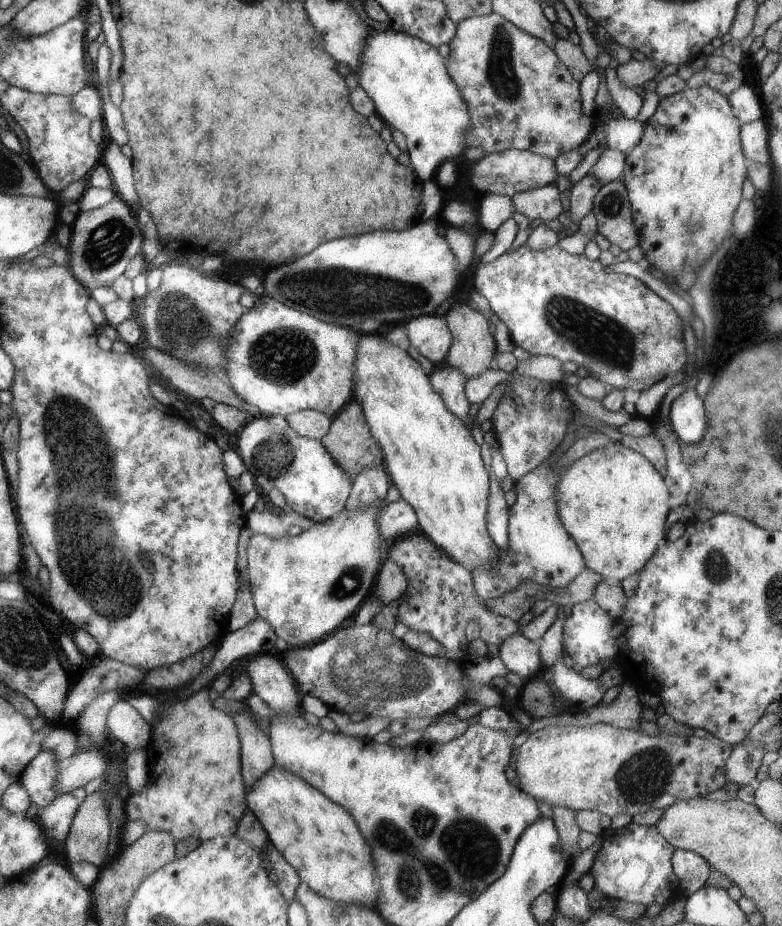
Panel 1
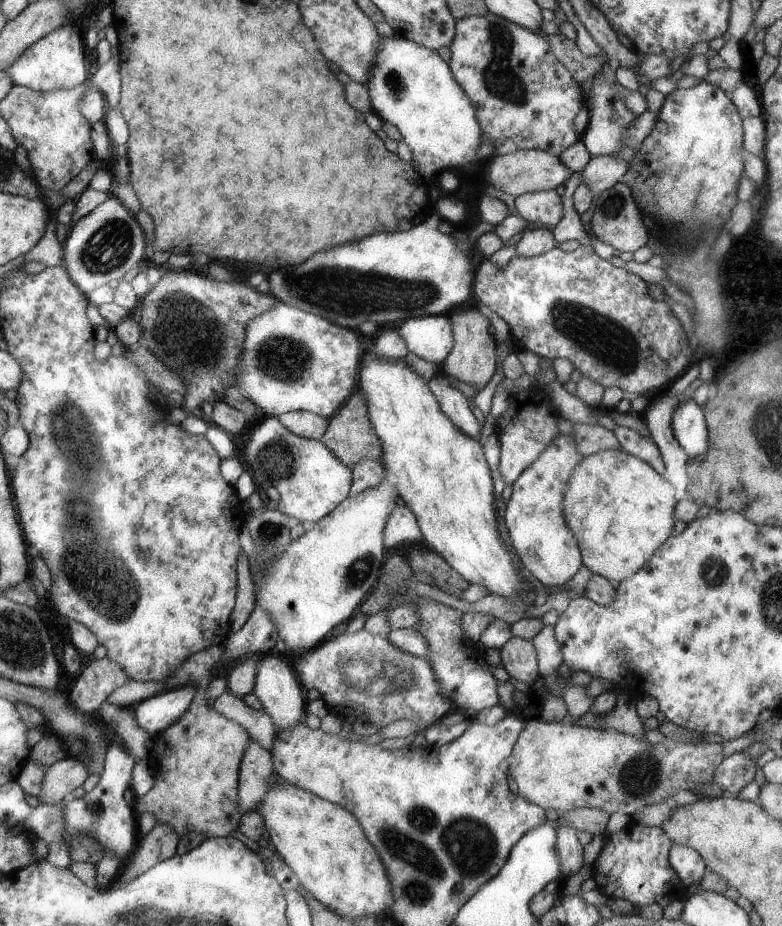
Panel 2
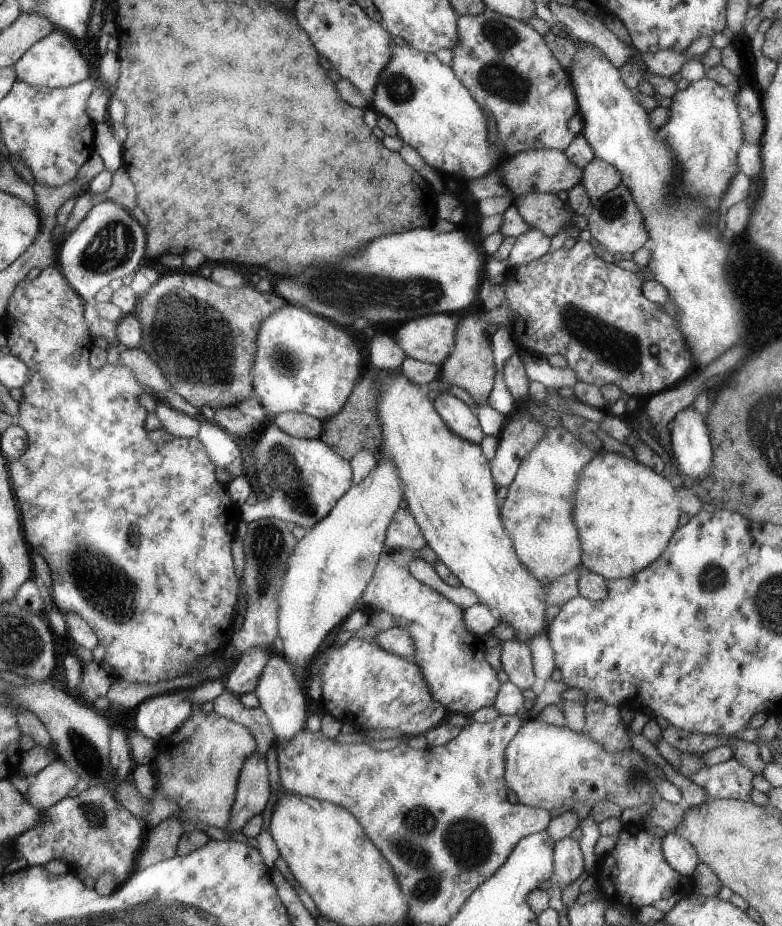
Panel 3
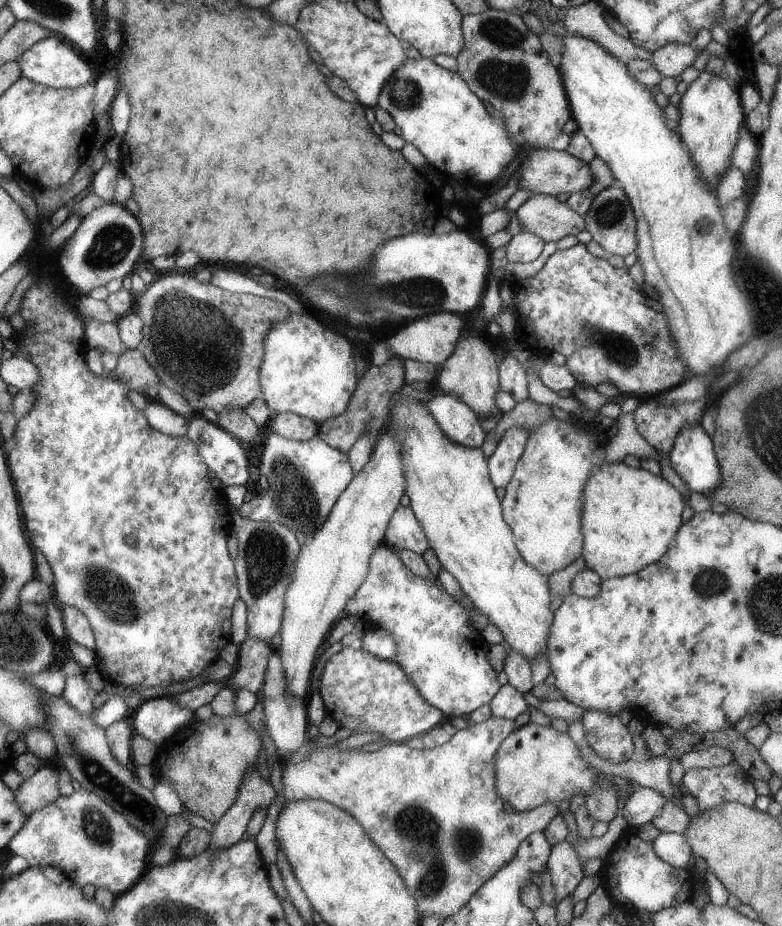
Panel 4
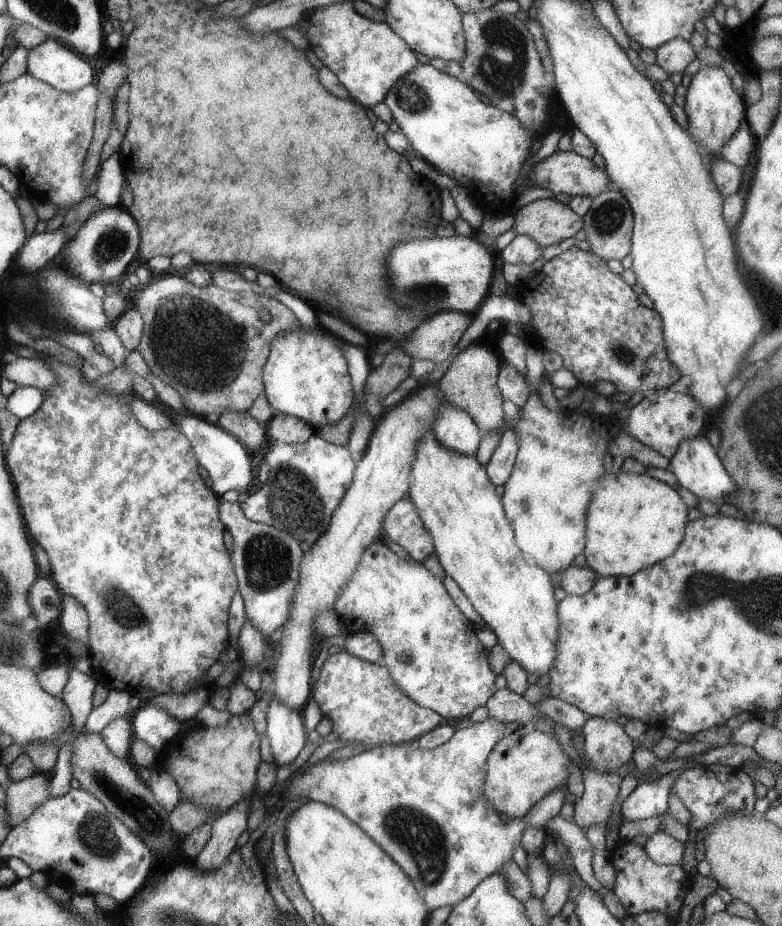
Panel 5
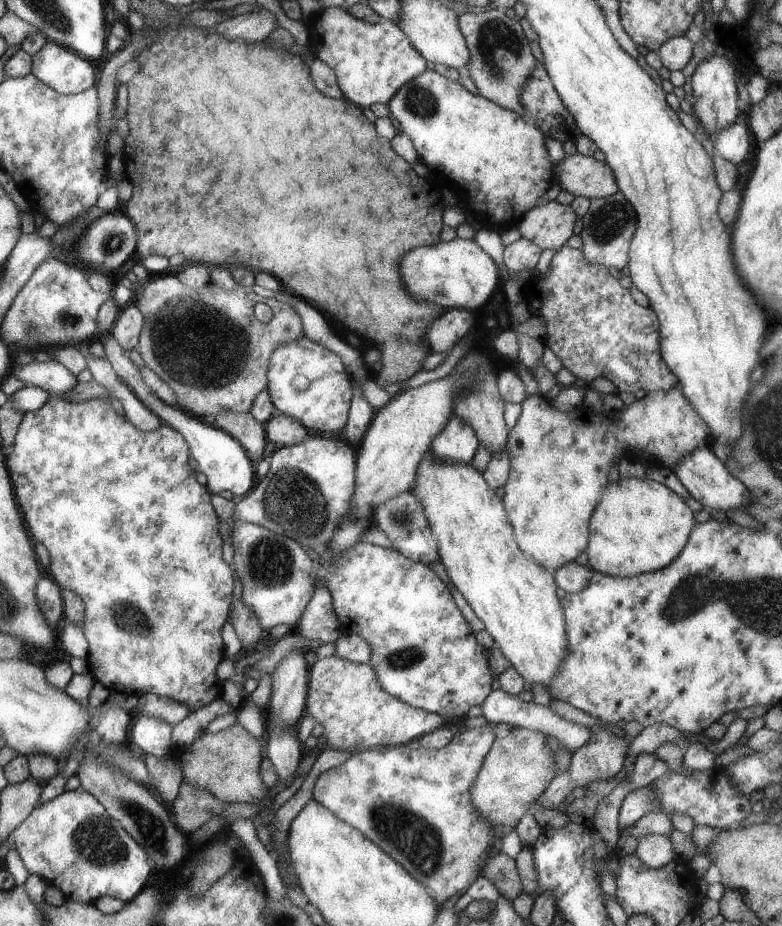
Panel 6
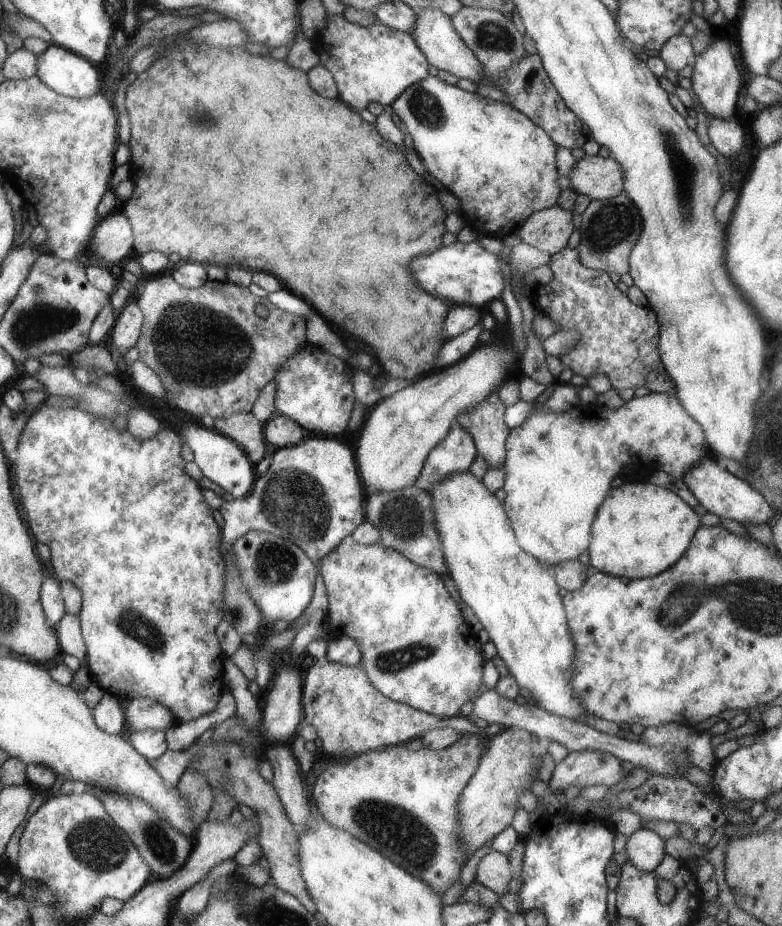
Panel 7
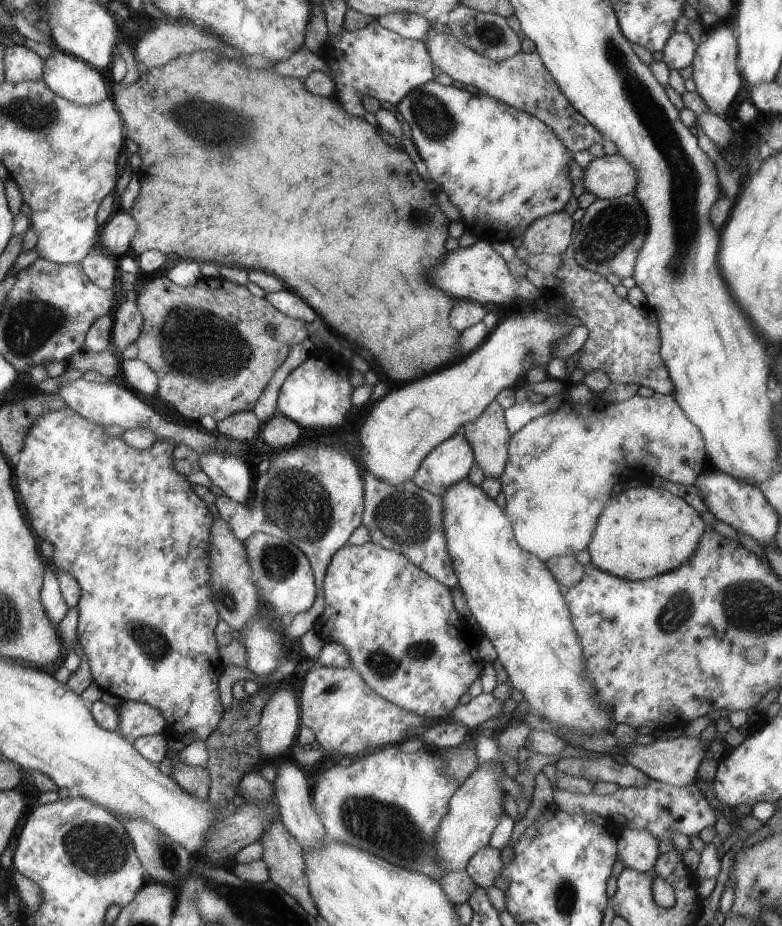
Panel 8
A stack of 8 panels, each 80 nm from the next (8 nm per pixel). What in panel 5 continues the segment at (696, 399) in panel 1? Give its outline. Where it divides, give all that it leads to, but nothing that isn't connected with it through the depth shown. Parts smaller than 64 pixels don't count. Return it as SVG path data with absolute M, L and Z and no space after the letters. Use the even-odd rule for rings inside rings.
M697 434L693 437L682 439L674 456L669 460L670 471L677 478L677 482L690 490L699 499L707 498L712 502L724 501L728 495L735 493L736 483L724 468L723 461L714 446L708 441L706 434Z

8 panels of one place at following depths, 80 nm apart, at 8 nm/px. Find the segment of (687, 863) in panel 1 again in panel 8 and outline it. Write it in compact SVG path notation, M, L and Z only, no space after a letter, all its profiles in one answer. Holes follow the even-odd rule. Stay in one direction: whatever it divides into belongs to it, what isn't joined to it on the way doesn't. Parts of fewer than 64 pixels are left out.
M628 826L620 831L617 840L617 856L624 868L644 873L650 872L660 856L659 840L648 830Z

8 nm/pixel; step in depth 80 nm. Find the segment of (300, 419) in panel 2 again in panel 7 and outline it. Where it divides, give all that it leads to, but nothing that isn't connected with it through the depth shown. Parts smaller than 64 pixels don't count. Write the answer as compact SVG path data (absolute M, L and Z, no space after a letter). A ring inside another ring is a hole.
M276 412L264 425L265 439L276 449L291 447L302 442L304 430L291 417Z

